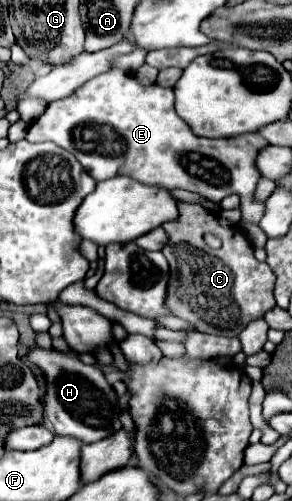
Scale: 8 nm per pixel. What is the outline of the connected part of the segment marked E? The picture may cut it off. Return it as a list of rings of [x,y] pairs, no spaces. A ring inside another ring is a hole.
[[[121,68],[101,74],[63,100],[55,100],[29,126],[29,142],[51,140],[69,150],[81,166],[97,180],[117,174],[131,176],[145,184],[163,188],[183,188],[221,202],[229,194],[241,194],[243,220],[257,224],[265,210],[263,202],[253,200],[259,180],[255,166],[257,154],[269,146],[261,134],[241,134],[233,138],[201,138],[175,112],[173,88],[141,86],[133,74]]]

